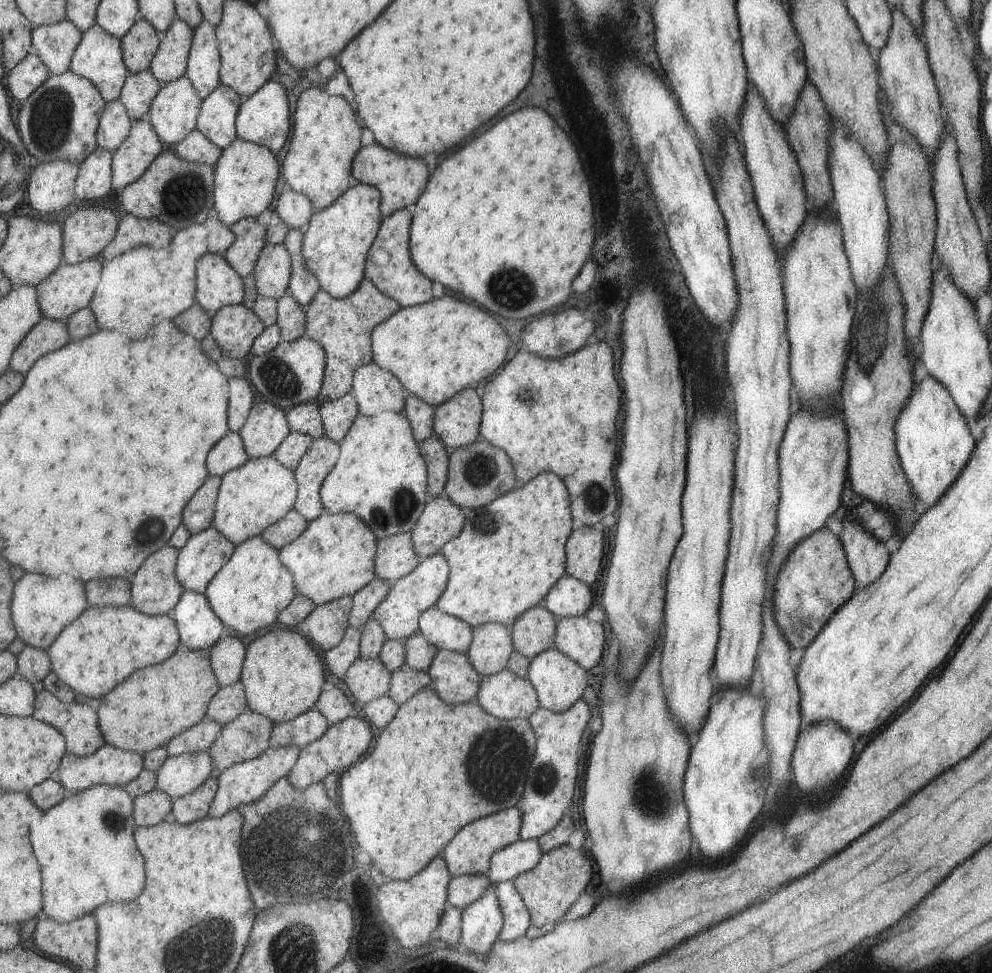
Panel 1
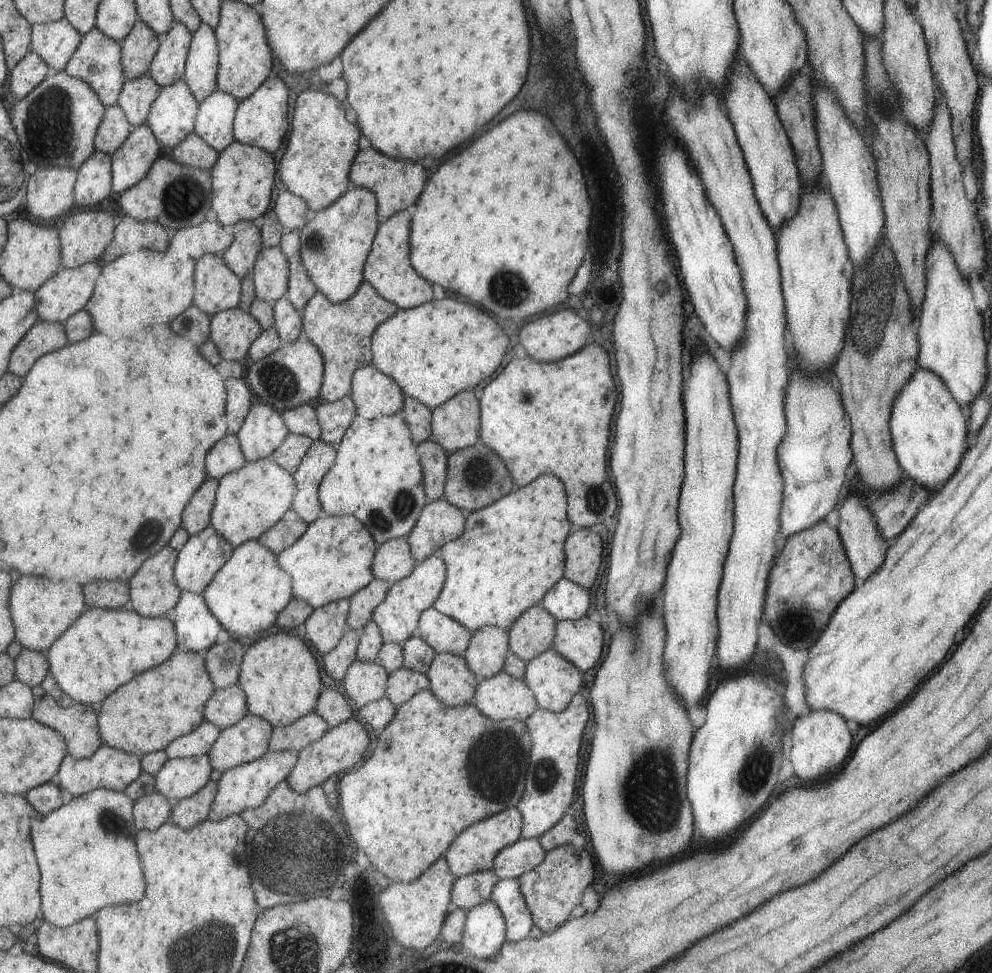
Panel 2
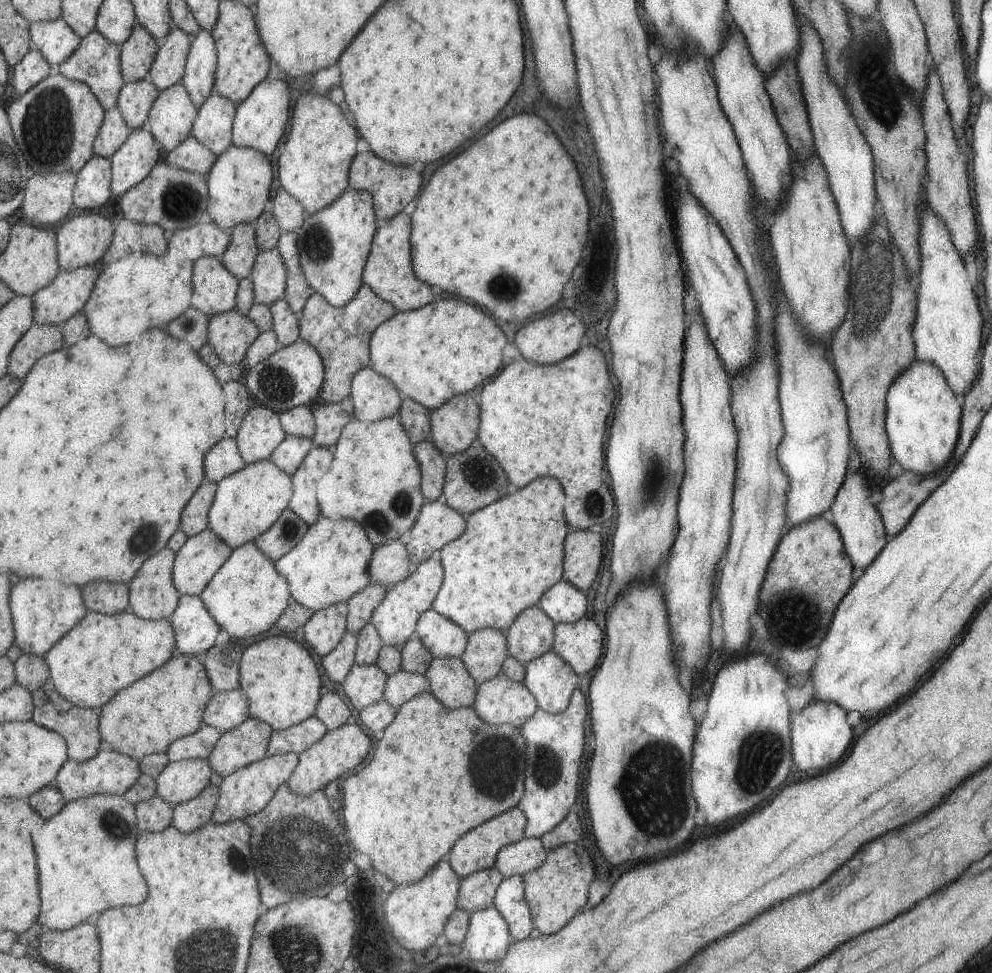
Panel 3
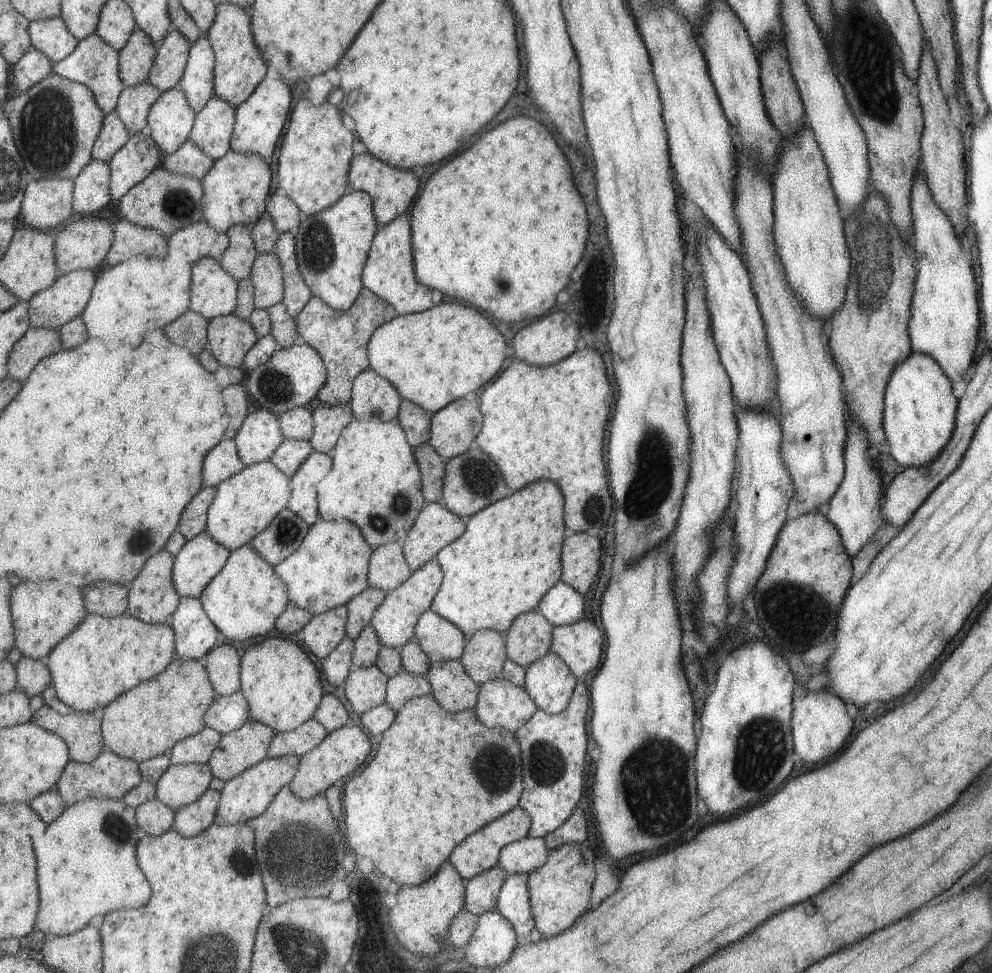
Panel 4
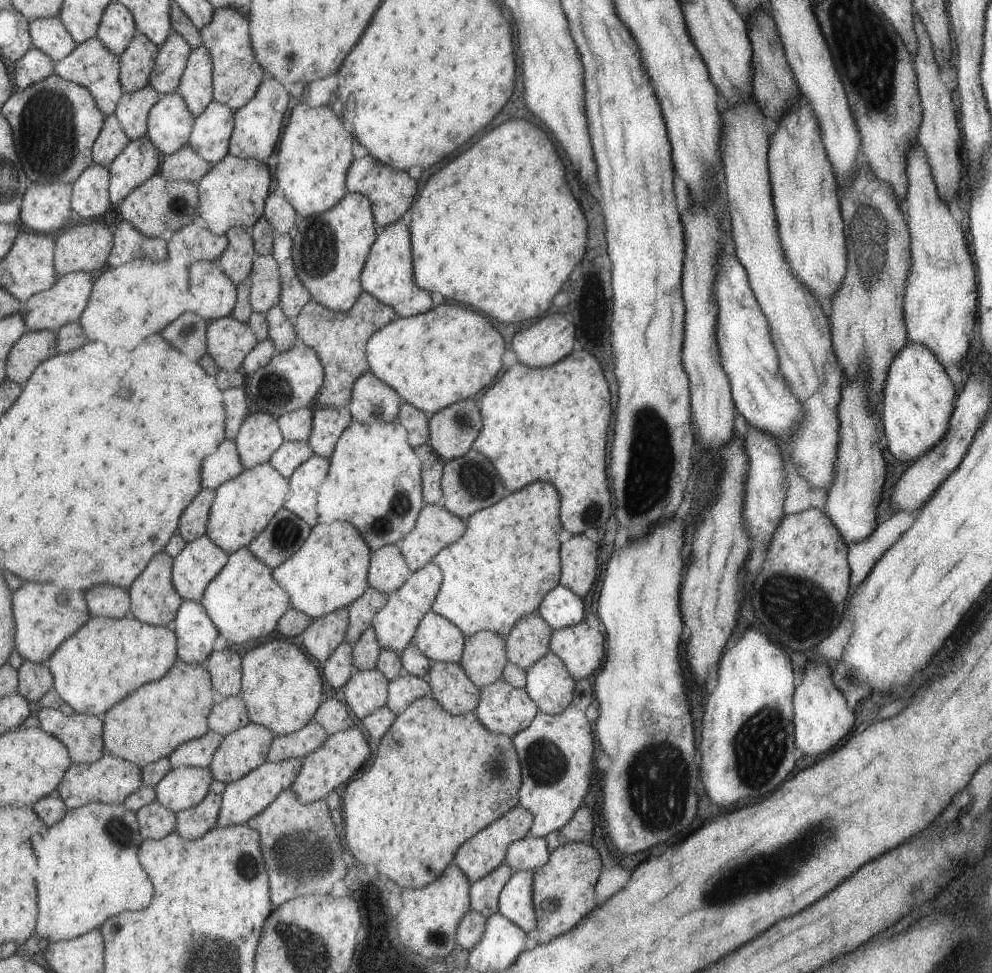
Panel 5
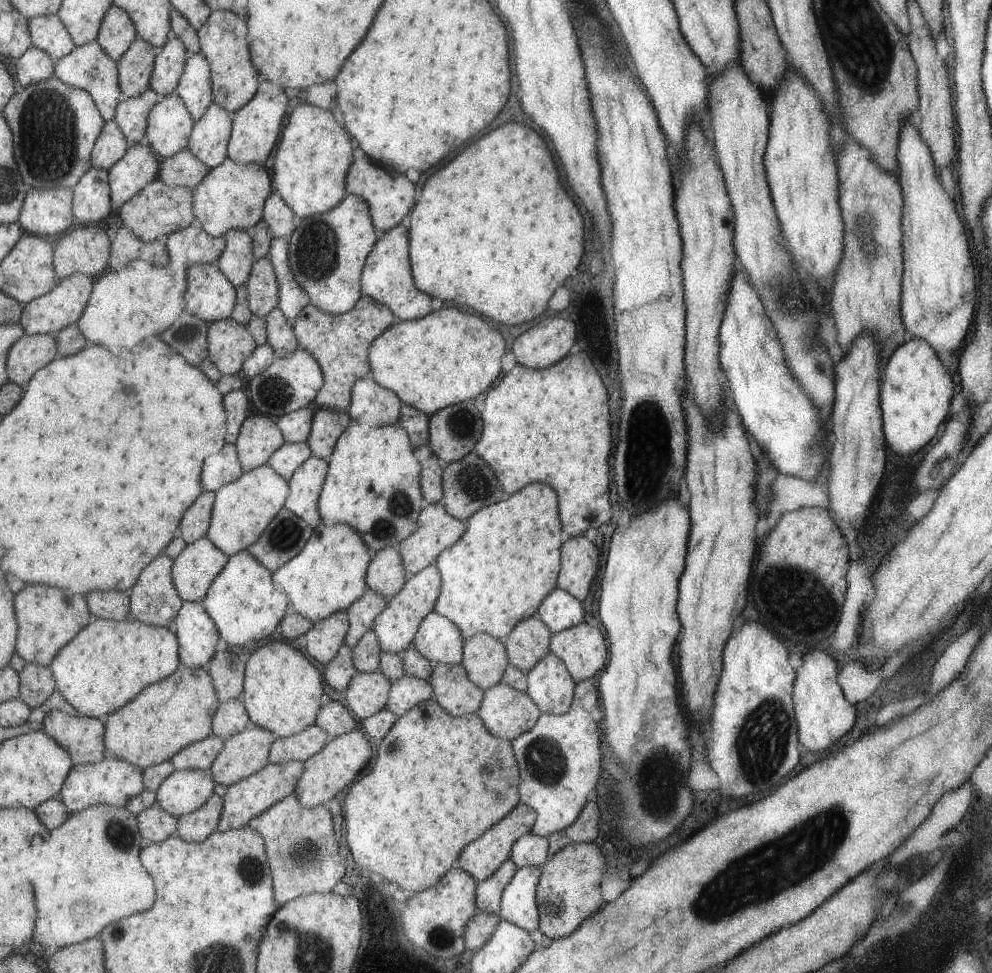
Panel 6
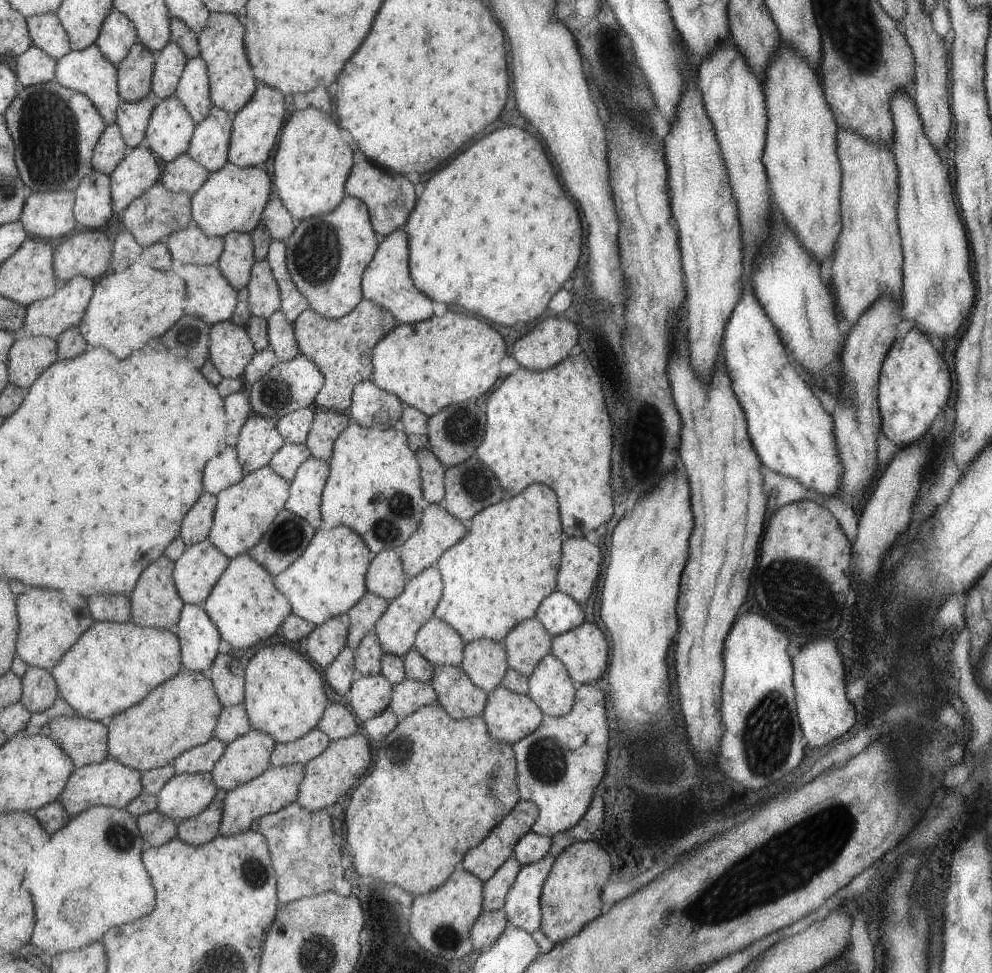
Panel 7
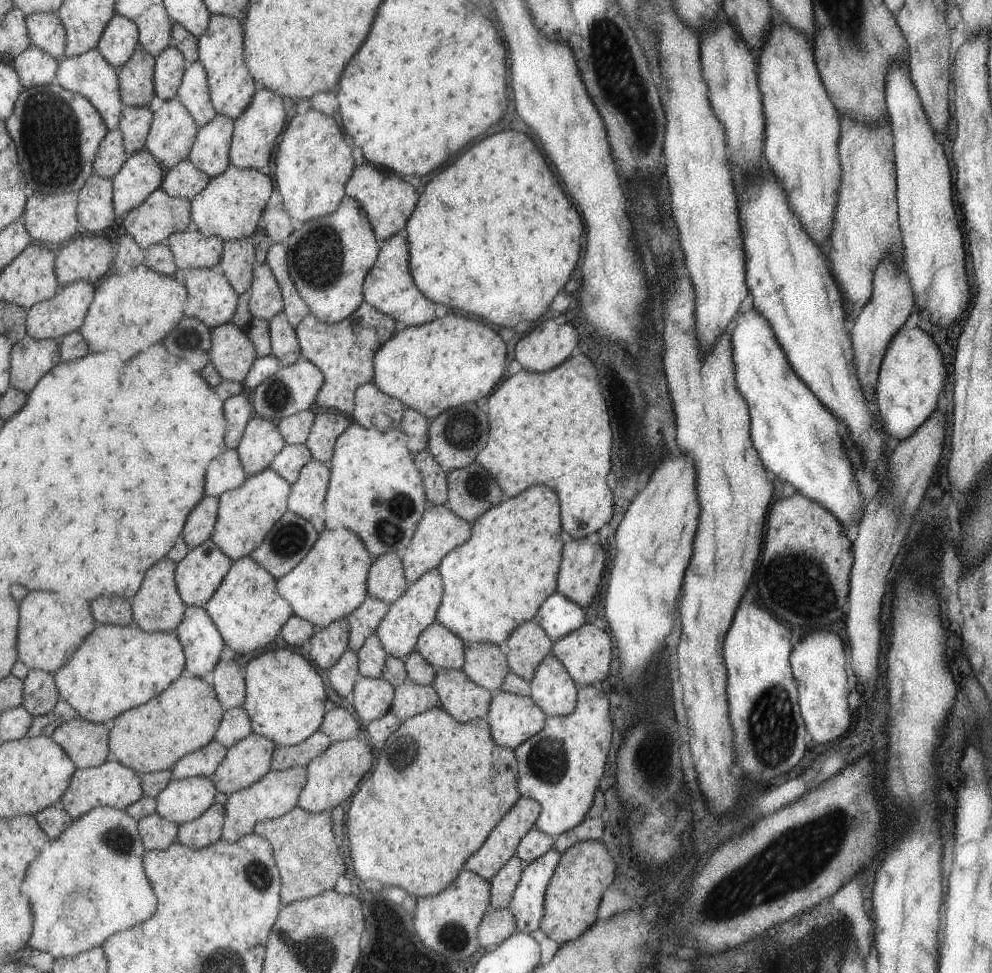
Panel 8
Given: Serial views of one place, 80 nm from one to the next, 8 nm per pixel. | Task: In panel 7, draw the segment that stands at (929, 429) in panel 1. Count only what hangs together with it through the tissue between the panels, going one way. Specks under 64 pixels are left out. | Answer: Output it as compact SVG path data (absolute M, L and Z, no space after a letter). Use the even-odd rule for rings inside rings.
M915 326L910 329L904 339L892 343L885 358L883 359L878 374L878 407L881 415L881 428L883 434L894 442L899 448L920 439L921 435L927 434L933 418L941 410L944 410L949 394L949 372L943 362L943 358L937 354L937 350L931 346L931 340L923 331Z

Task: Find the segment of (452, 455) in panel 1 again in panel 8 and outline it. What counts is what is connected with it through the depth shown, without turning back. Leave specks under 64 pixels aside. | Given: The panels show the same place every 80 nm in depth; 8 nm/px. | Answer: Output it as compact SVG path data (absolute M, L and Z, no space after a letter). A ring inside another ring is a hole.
M477 462L446 474L446 495L444 505L468 523L504 500L500 486Z

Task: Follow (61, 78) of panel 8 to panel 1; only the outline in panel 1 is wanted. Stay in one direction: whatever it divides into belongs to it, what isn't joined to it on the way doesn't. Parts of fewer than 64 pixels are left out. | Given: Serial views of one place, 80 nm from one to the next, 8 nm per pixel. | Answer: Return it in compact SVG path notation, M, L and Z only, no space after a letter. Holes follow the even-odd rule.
M93 24L91 28L81 34L81 40L74 49L69 68L70 72L82 78L87 78L101 96L104 103L118 100L121 88L128 76L127 68L122 62L121 42L119 39L109 36L103 28Z

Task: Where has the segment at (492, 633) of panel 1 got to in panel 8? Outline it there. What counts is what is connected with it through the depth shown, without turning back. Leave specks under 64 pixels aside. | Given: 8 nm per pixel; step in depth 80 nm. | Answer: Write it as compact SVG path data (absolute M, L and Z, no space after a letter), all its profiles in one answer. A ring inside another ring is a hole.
M471 643L465 646L462 671L476 685L490 692L499 690L505 675L510 672L504 648L493 643Z

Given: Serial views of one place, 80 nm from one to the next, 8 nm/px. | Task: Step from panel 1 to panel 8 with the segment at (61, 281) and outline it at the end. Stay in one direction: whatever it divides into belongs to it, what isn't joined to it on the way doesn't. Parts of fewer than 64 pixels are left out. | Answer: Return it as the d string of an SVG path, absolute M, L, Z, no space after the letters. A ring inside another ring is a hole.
M78 280L70 285L59 287L55 296L52 296L49 300L35 303L26 310L26 335L35 340L53 339L58 341L63 335L77 331L85 318L94 294L95 285L87 281Z

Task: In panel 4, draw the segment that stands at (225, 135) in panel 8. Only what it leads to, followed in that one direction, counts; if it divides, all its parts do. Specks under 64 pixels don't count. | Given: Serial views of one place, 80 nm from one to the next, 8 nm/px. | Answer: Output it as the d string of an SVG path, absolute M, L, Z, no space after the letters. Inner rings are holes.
M217 96L209 98L205 106L195 113L188 136L207 158L215 161L230 150L234 128L234 107Z

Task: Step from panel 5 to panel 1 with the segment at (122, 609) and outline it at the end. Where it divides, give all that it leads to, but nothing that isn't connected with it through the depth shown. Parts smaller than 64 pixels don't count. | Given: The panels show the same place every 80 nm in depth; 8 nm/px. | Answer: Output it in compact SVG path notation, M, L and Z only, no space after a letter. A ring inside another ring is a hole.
M114 577L91 580L85 584L84 590L90 606L123 607L130 605L129 579Z

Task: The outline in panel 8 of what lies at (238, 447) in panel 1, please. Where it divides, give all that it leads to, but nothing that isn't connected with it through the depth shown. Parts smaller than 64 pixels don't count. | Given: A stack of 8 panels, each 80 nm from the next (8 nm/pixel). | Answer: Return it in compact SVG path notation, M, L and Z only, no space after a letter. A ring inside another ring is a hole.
M225 449L207 465L204 476L204 494L218 498L225 491L240 487L248 477L241 466L236 449Z

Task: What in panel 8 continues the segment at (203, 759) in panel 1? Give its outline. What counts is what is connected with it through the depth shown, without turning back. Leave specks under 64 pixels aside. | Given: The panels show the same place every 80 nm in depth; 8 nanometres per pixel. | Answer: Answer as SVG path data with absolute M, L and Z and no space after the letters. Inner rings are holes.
M208 777L173 779L157 794L155 813L176 825L188 823L214 803L216 792Z

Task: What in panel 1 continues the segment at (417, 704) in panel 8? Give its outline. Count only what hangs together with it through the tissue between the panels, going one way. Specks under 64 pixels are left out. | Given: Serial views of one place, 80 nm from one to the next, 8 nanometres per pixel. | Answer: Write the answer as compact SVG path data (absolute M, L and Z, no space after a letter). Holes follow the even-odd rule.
M406 663L390 672L389 691L387 695L398 706L405 703L423 688L433 689L433 680L427 672L412 670Z

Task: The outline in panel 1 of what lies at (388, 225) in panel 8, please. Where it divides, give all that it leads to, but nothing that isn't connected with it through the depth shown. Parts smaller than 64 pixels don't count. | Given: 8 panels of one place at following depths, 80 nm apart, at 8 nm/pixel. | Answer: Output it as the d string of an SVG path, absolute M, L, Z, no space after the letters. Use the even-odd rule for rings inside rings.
M377 142L361 147L355 154L351 164L351 176L359 183L377 188L377 192L381 196L379 204L381 219L390 216L397 210L405 209L405 206L415 205L430 177L423 157L409 157L405 154L398 154L393 150L382 148L381 144L377 144Z

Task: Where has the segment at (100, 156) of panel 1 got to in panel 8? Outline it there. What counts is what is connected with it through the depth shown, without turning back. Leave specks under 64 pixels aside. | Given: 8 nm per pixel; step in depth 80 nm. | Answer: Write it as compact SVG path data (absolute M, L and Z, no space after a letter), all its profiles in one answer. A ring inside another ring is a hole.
M92 174L76 193L80 230L86 234L105 235L116 217L112 205L112 180Z

